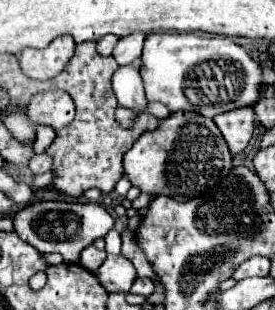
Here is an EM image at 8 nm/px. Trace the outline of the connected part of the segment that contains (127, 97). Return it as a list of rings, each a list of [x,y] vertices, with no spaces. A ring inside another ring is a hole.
[[[125,65],[119,67],[113,75],[113,91],[117,95],[119,105],[133,109],[133,111],[143,111],[147,105],[143,83],[139,69],[135,65]]]

